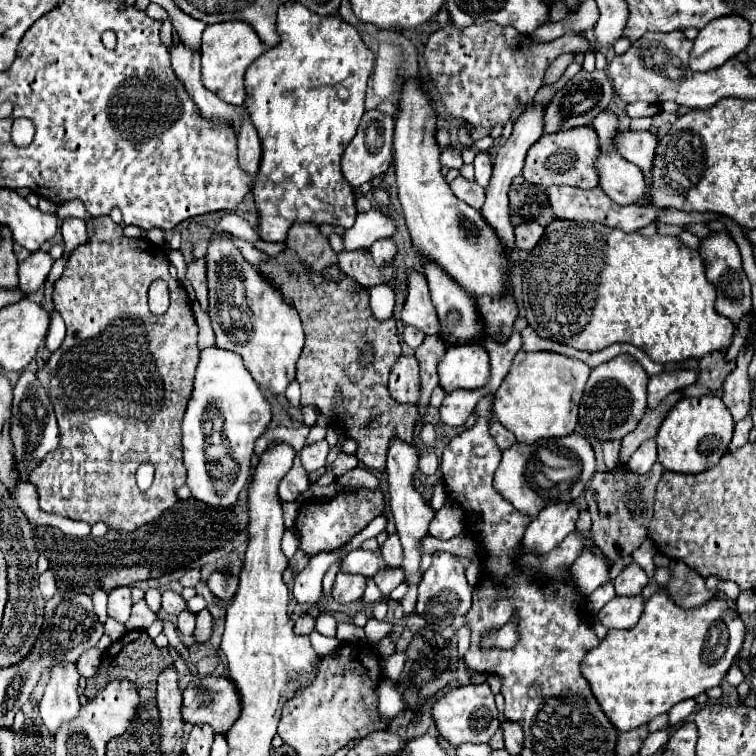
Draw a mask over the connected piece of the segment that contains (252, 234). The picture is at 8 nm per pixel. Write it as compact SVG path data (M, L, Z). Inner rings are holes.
M228 213L228 215L224 215L224 217L218 221L216 227L218 227L218 233L220 233L220 231L230 231L230 233L234 233L236 237L246 239L246 241L252 243L252 245L258 241L256 229L254 229L246 219L238 217L236 213Z

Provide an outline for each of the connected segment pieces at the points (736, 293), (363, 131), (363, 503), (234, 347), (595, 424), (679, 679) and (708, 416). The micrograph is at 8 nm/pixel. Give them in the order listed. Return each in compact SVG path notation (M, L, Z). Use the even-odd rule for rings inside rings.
M712 233L708 239L702 239L700 255L706 263L706 277L716 287L716 305L714 305L716 313L728 317L734 325L738 325L740 319L752 311L750 283L748 283L746 273L742 269L742 259L740 259L738 245L726 233Z
M370 109L364 113L364 117L358 125L356 137L352 139L352 143L346 147L346 151L342 155L342 173L352 187L362 185L362 183L386 173L386 169L392 165L392 137L394 137L392 115L386 115L378 109Z
M358 489L358 491L346 491L338 493L332 499L326 501L312 501L306 503L298 517L296 517L296 533L300 541L300 549L304 555L314 557L322 551L336 551L344 547L356 533L360 533L374 517L378 517L384 509L384 497L382 491L368 491L368 489Z
M216 235L208 247L206 259L210 287L208 315L216 333L216 345L238 353L260 387L276 395L284 393L296 377L296 361L304 347L304 331L296 309L292 309L282 299L282 293L242 257L228 237Z
M618 355L592 369L578 411L578 423L582 431L588 437L596 437L600 441L622 439L634 431L646 413L646 385L648 375L632 355Z
M664 591L652 595L640 621L628 631L608 631L602 643L584 655L580 667L596 701L618 731L630 731L646 725L652 717L668 713L676 703L694 699L710 687L720 685L734 657L744 643L744 623L738 613L728 607L724 599L712 599L704 607L680 609Z
M702 395L702 397L684 397L672 411L666 415L664 423L658 429L658 461L668 471L680 473L702 473L712 469L726 453L734 433L734 419L728 413L720 397Z

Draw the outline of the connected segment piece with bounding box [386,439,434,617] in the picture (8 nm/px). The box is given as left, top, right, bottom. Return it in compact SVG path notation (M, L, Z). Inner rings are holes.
M394 439L392 445L390 445L390 451L388 451L388 497L390 497L390 509L392 509L392 515L394 515L394 521L396 521L396 531L400 535L400 543L402 543L402 549L404 549L404 559L402 559L402 571L404 571L404 581L408 583L408 591L406 595L402 597L402 607L404 607L404 617L410 617L412 611L416 609L416 597L418 597L418 583L422 581L422 569L420 569L420 541L428 535L428 525L434 517L434 511L430 505L426 505L422 501L422 495L414 489L412 485L412 479L414 479L414 473L416 473L416 465L418 465L418 459L416 459L416 449L400 439Z

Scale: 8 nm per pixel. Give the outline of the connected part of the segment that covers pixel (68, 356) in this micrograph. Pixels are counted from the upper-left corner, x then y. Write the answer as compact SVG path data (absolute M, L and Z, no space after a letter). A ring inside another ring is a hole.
M110 217L90 219L88 229L90 229L90 241L86 245L76 247L74 253L70 253L68 265L66 265L62 277L54 283L54 305L56 305L56 311L62 315L62 319L66 323L66 329L68 329L66 339L62 341L62 345L54 353L50 353L44 367L38 369L38 373L36 373L38 379L42 381L44 389L48 391L50 401L54 401L54 413L56 413L58 431L60 431L60 445L48 457L44 457L44 461L40 461L40 465L34 469L34 473L28 475L28 481L36 487L40 509L44 509L46 513L58 513L58 515L64 515L64 517L70 517L70 519L76 519L76 521L86 521L90 525L104 521L114 531L130 533L130 531L146 525L148 521L154 521L166 509L170 509L176 503L174 489L178 489L180 485L186 483L186 469L184 469L184 463L182 463L182 447L180 447L180 443L182 443L180 425L182 425L182 417L184 417L184 411L186 411L186 403L188 403L190 393L192 393L194 371L196 371L198 355L200 355L200 351L196 347L198 327L196 327L196 319L194 319L188 295L182 289L182 285L176 279L170 277L170 273L168 273L170 261L158 245L154 245L146 239L122 237L122 227L116 225ZM154 279L164 279L168 283L168 289L170 289L170 307L164 315L152 315L150 309L148 309L148 287ZM142 461L152 461L154 467L156 467L156 477L154 477L154 483L148 491L140 491L136 487L134 473L136 473L136 469Z

